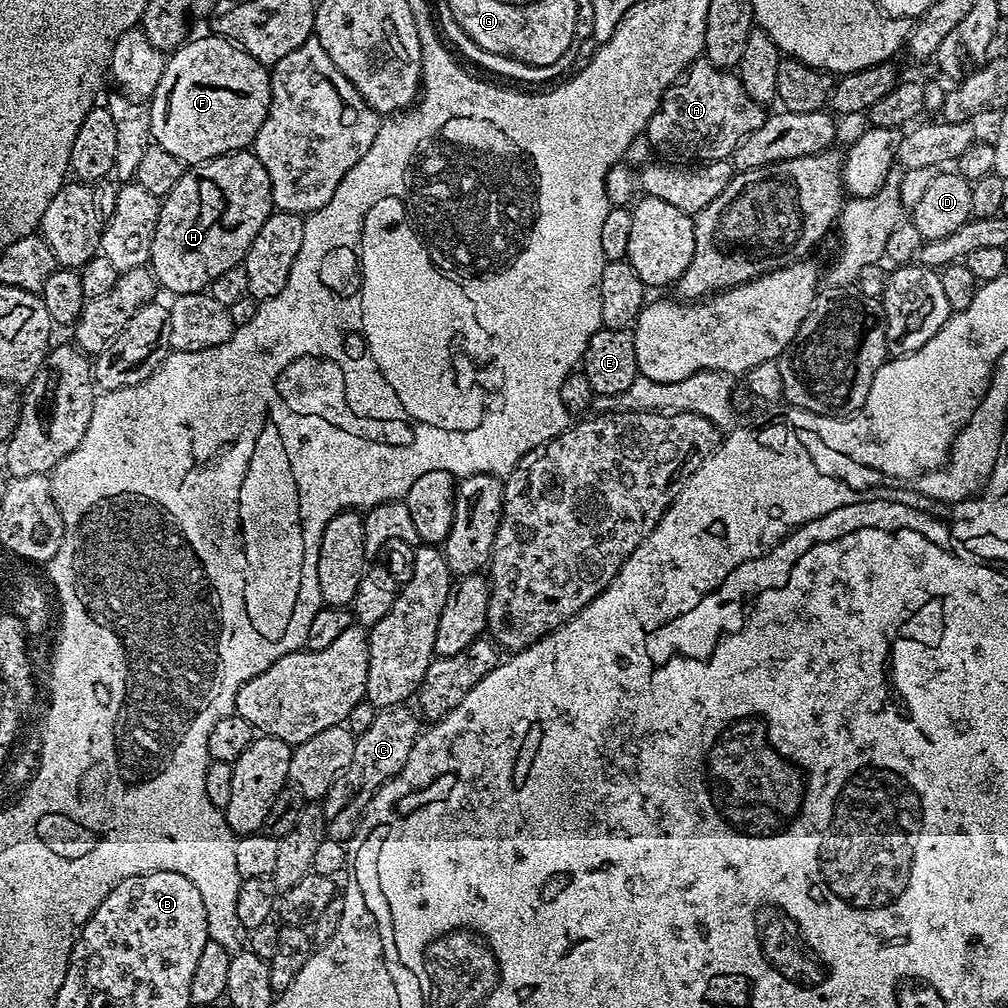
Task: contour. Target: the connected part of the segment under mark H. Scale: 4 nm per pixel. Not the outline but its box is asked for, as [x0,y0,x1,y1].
[150,150,273,297]

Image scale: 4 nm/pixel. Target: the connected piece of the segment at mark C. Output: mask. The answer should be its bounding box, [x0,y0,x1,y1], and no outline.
[322,706,422,842]

